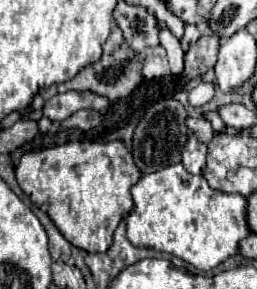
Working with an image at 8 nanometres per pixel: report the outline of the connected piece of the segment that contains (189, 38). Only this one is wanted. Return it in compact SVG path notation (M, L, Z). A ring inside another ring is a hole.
M185 25L185 35L183 35L183 39L181 39L183 51L187 51L189 45L195 43L195 41L199 39L199 35L201 35L201 31L199 31L195 25Z

